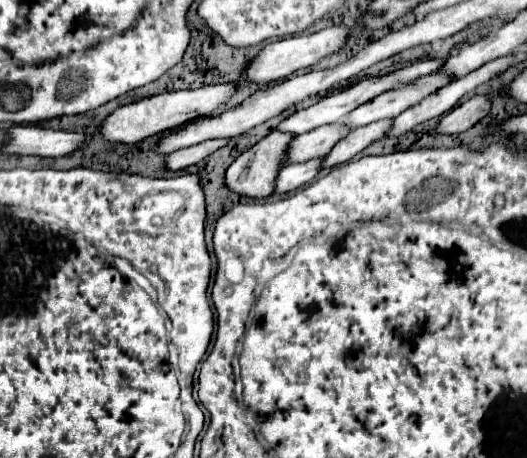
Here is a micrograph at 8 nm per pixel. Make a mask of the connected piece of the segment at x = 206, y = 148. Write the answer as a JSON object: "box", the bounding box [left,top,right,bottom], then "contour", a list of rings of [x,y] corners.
{"box":[166,140,228,172],"contour":[[[206,140],[206,142],[200,142],[196,146],[190,146],[190,148],[182,148],[182,150],[176,150],[172,154],[166,156],[166,170],[172,170],[172,172],[178,172],[178,170],[184,170],[192,164],[198,164],[200,160],[204,160],[206,156],[210,156],[212,152],[216,152],[218,148],[222,148],[228,140]]]}

